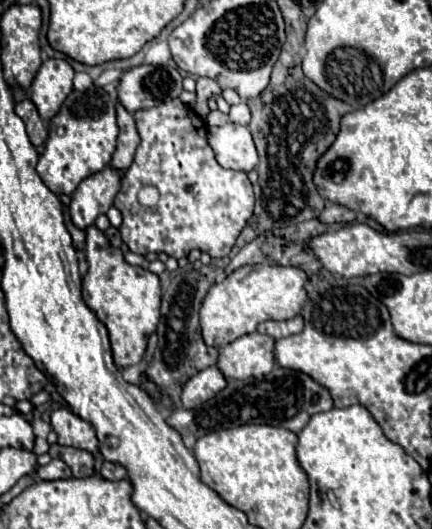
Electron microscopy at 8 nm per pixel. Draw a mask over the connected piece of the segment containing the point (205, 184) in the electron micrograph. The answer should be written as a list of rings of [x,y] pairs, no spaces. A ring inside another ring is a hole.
[[[179,99],[155,109],[135,111],[133,117],[141,143],[115,197],[115,207],[123,215],[119,227],[123,243],[137,255],[165,253],[181,259],[193,249],[205,251],[215,259],[229,255],[253,213],[253,185],[247,173],[223,169],[217,163],[207,143],[205,121]],[[145,185],[159,189],[155,207],[143,207],[137,201],[137,193]]]

